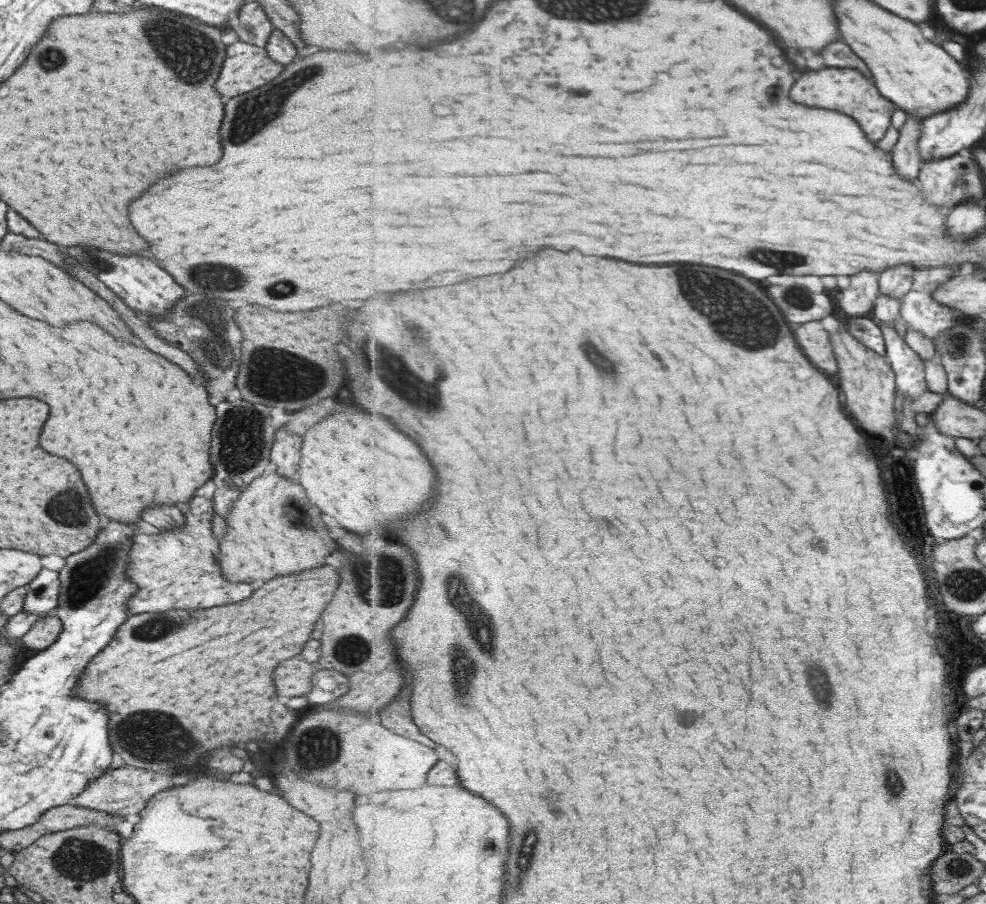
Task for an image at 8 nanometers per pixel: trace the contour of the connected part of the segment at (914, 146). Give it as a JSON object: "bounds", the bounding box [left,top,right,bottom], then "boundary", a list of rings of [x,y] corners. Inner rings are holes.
{"bounds":[893,115,927,179],"boundary":[[[908,115],[904,125],[899,128],[899,139],[893,147],[894,165],[897,172],[905,178],[917,179],[922,169],[919,141],[927,118]]]}

